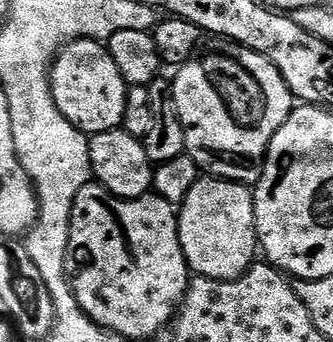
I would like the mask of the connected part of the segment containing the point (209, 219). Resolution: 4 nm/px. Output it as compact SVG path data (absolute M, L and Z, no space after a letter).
M198 177L191 192L187 192L185 201L180 203L177 227L185 263L189 265L194 275L211 280L235 280L243 276L258 257L259 243L255 208L253 207L253 190L248 185L228 182L226 178Z

